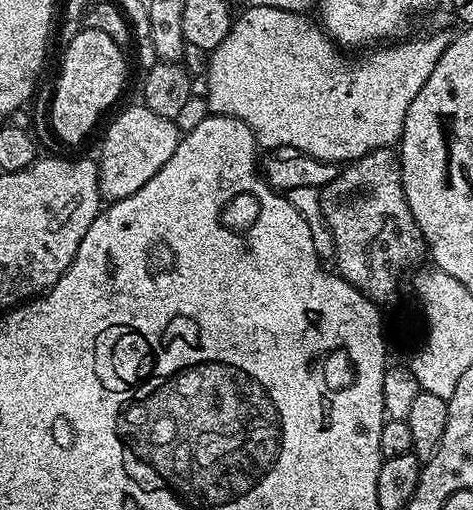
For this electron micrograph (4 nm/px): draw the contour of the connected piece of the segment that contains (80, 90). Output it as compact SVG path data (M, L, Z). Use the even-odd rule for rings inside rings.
M80 29L63 51L55 96L51 99L51 127L63 143L79 143L95 127L95 122L114 105L127 79L124 48L97 29Z

